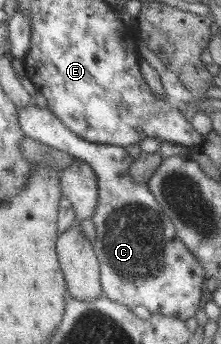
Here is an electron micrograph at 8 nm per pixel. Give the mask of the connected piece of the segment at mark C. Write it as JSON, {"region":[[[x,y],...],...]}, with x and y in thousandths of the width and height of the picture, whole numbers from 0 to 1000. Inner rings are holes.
{"region":[[[154,302],[81,317],[77,349],[109,398],[271,436],[326,459],[376,465],[407,480],[434,509],[443,576],[407,640],[430,669],[416,721],[448,767],[457,849],[498,872],[579,892],[588,904],[615,890],[652,890],[683,910],[724,910],[819,933],[878,922],[905,890],[905,858],[923,846],[928,805],[914,773],[860,738],[860,727],[796,692],[783,651],[733,619],[733,605],[661,544],[661,529],[597,526],[579,483],[602,465],[579,456],[557,430],[353,401],[317,387],[317,378],[303,378],[271,349],[244,340],[244,331],[208,314],[167,314]]]}

